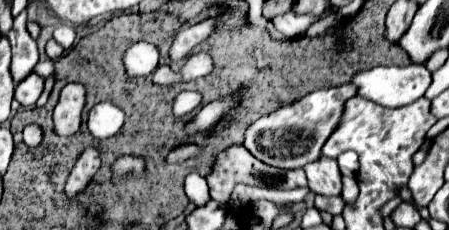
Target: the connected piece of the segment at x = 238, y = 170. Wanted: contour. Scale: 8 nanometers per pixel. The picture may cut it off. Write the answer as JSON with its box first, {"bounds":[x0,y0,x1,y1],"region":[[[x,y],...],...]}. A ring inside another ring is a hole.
{"bounds":[206,144,306,202],"region":[[[232,144],[220,158],[216,158],[216,166],[212,166],[212,174],[206,176],[210,186],[210,196],[218,202],[228,202],[232,190],[236,184],[248,184],[256,188],[292,188],[292,186],[306,186],[306,176],[302,168],[296,170],[280,170],[276,166],[268,166],[260,162],[256,156],[252,156],[244,144]]]}

